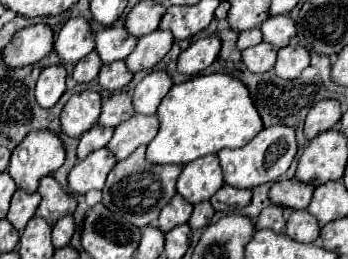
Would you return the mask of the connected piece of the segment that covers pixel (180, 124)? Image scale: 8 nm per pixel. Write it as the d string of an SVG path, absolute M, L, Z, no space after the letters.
M229 74L195 76L175 84L157 110L161 128L147 146L151 164L187 164L223 148L241 148L263 130L247 86Z

